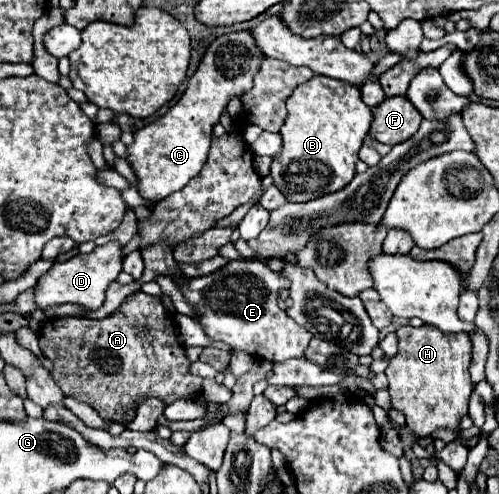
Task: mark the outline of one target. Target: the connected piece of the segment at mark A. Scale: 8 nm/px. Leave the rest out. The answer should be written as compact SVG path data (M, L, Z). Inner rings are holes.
M142 291L130 295L120 309L100 321L60 317L46 321L38 333L40 349L54 361L52 377L64 395L88 403L104 421L128 425L136 417L136 405L156 397L164 405L176 399L194 399L202 393L202 377L190 373L186 349L178 343L176 323L158 297Z

